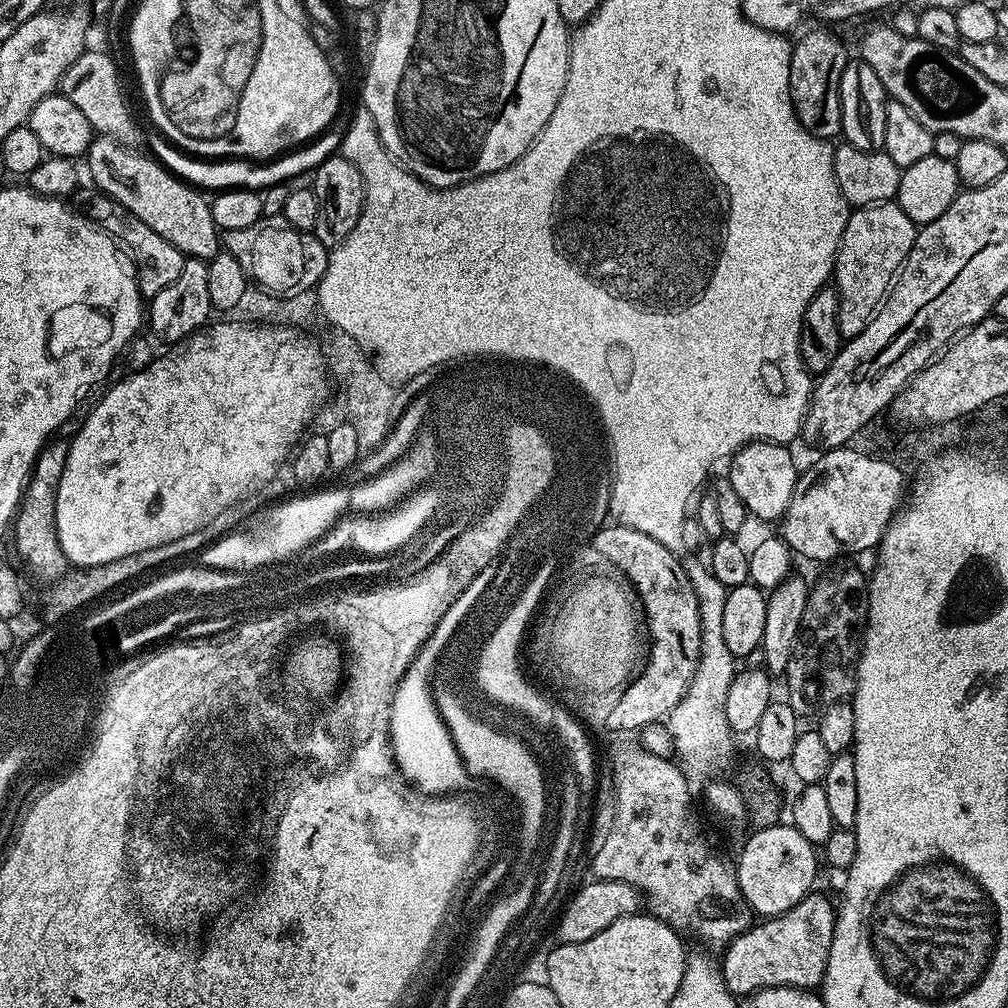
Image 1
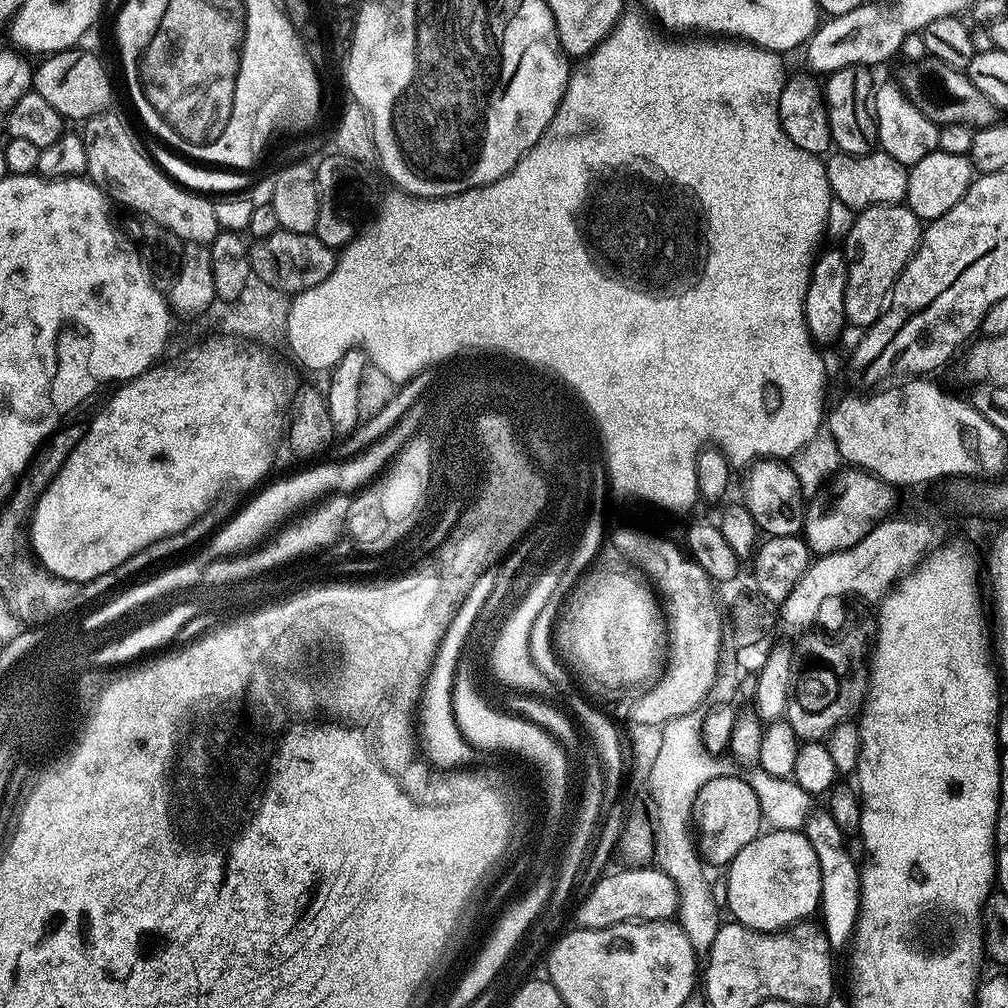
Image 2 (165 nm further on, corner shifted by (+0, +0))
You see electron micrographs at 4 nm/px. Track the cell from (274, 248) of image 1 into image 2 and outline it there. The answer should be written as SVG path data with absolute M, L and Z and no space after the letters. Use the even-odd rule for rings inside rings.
M280 228L266 239L257 240L251 245L250 259L251 275L257 281L269 283L282 293L295 294L330 278L338 263L338 252L311 232L291 232Z

